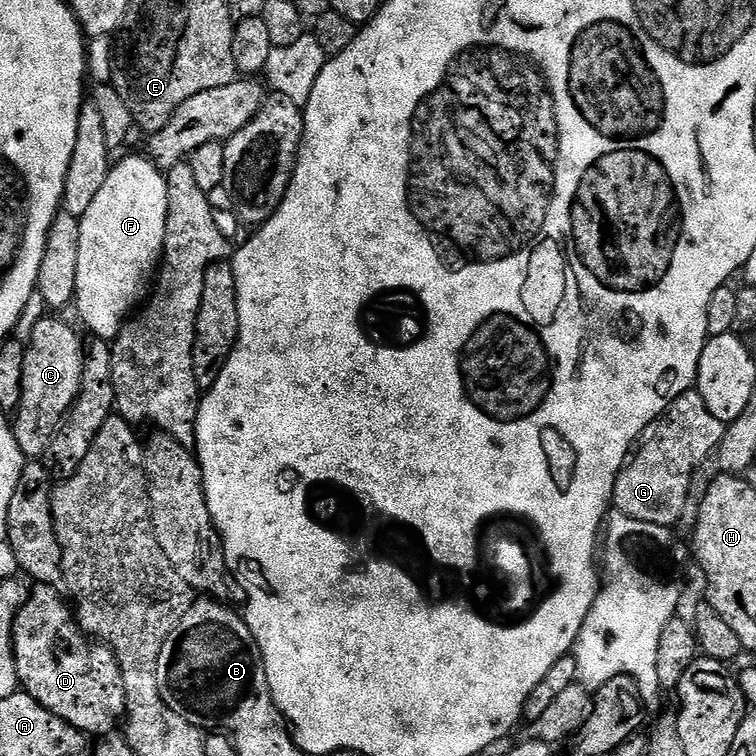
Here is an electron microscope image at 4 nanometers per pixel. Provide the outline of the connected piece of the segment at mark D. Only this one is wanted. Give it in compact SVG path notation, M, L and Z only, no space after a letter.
M33 583L28 600L22 610L16 614L12 645L16 658L16 669L20 679L20 688L34 697L50 714L65 720L70 726L92 738L99 738L115 729L116 719L125 715L128 695L124 689L124 675L116 655L106 644L93 642L80 629L80 622L71 603L63 600L61 589L45 584Z

